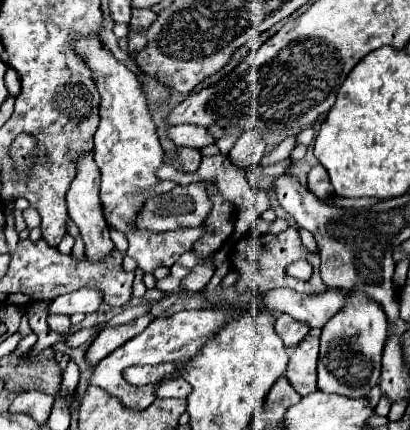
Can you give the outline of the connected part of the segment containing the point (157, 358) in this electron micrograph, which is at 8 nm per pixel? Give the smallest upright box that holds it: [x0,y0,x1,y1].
[90,309,236,411]

